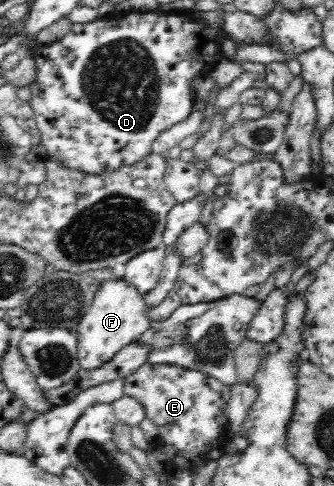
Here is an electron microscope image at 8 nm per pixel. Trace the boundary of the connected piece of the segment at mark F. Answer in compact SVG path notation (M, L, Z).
M116 277L102 281L98 285L92 305L77 325L75 334L78 344L78 357L81 369L94 370L101 367L110 357L114 357L125 345L131 344L140 333L146 331L151 324L145 294L127 278Z

